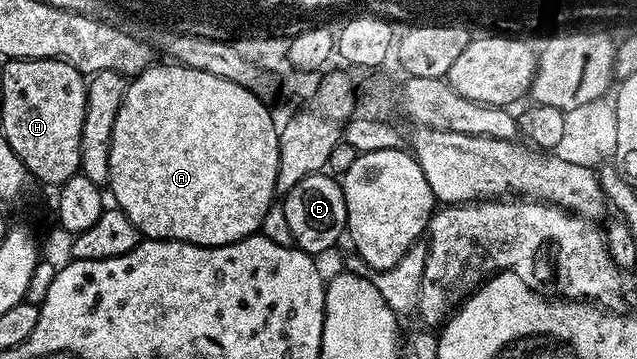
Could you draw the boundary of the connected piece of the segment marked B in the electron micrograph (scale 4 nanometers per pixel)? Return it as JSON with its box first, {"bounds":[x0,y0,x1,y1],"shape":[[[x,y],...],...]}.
{"bounds":[282,171,346,254],"shape":[[[325,171],[313,172],[308,178],[300,178],[292,190],[284,193],[282,216],[295,245],[311,254],[326,252],[346,232],[346,203],[341,183]]]}

